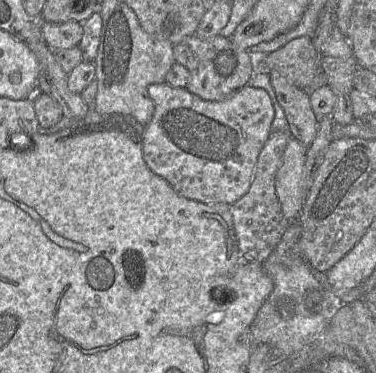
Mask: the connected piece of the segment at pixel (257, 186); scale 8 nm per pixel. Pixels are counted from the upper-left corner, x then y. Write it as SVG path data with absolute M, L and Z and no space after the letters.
M271 132L258 156L248 192L231 205L233 228L241 253L246 261L258 262L262 266L280 242L289 223L283 215L275 188L276 173L289 138L288 132Z

